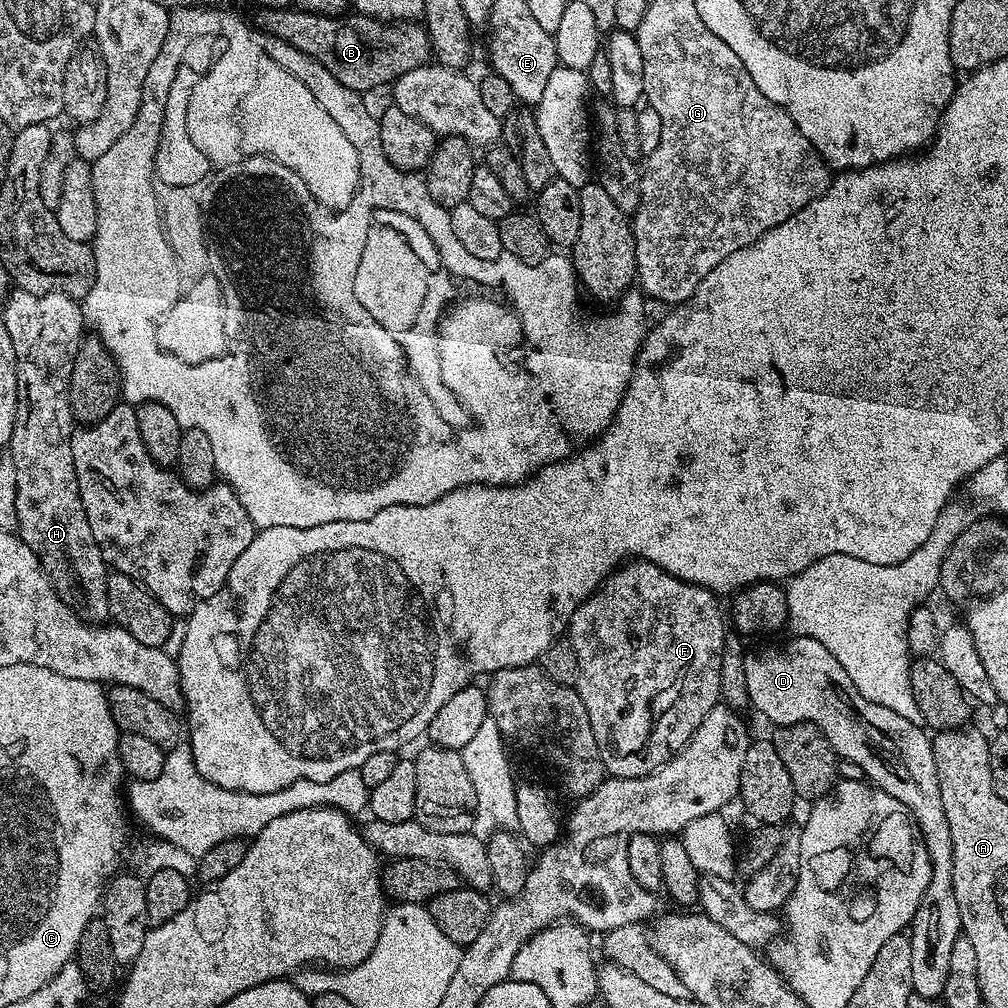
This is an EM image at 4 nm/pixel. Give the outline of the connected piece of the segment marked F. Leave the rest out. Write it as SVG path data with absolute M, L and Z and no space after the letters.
M645 567L644 584L640 592L633 596L616 596L611 600L608 596L597 595L596 608L581 606L570 618L566 632L570 637L574 650L580 659L578 691L586 710L590 714L590 722L594 726L594 734L600 739L600 746L605 755L605 769L613 777L646 776L663 767L681 749L686 748L688 741L702 726L703 720L711 714L711 710L720 699L720 671L724 668L724 616L720 613L717 593L709 588L701 588L699 584L691 584L689 580L680 580L664 568Z

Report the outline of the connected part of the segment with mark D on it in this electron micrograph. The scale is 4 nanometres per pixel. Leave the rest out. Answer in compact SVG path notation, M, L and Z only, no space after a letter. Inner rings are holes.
M795 635L791 639L780 648L772 648L749 659L746 687L753 704L776 726L788 727L802 721L818 725L831 742L837 757L862 766L865 777L873 785L906 805L917 823L917 832L923 839L931 863L931 878L927 887L934 894L948 892L948 884L953 884L953 835L942 803L941 784L937 781L937 764L934 762L929 735L925 735L915 721L880 703L870 702L822 642L812 636Z

